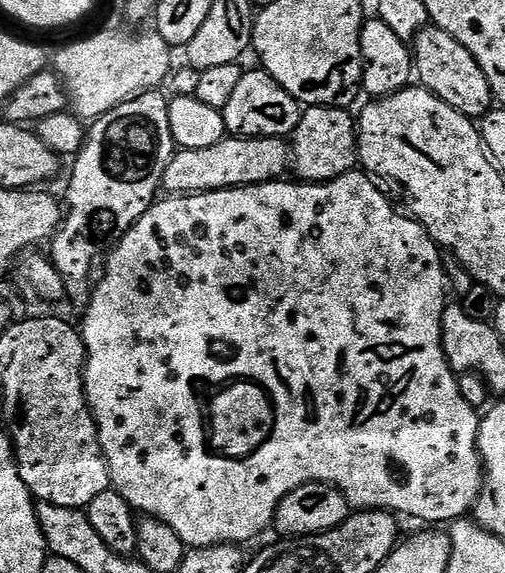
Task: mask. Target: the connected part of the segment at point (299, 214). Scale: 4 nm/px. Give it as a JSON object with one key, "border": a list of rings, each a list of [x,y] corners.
{"border":[[[349,172],[349,173],[346,173],[346,174],[343,174],[343,175],[342,175],[342,176],[338,176],[338,177],[337,177],[337,178],[335,178],[335,179],[334,179],[334,180],[330,180],[330,181],[329,181],[329,182],[301,182],[301,181],[299,181],[299,180],[291,180],[291,181],[292,181],[292,182],[288,182],[288,181],[289,181],[289,180],[277,180],[277,181],[275,181],[275,182],[263,182],[263,183],[262,183],[262,184],[258,184],[258,185],[257,185],[257,186],[239,186],[239,187],[238,187],[238,188],[230,188],[230,189],[229,189],[229,190],[211,190],[211,191],[210,191],[210,192],[202,192],[202,193],[201,193],[201,194],[181,194],[181,195],[179,195],[179,196],[164,196],[164,197],[161,197],[161,198],[160,198],[160,199],[159,199],[159,200],[157,200],[157,201],[155,201],[155,202],[153,202],[153,204],[152,204],[152,207],[151,207],[151,208],[150,208],[150,209],[149,209],[149,210],[147,210],[147,212],[146,212],[146,213],[144,213],[144,215],[143,215],[143,216],[142,216],[142,220],[138,220],[138,221],[137,221],[137,222],[135,222],[135,223],[134,223],[134,225],[132,225],[132,226],[131,226],[131,227],[130,227],[130,229],[129,229],[129,230],[127,230],[127,231],[126,231],[126,233],[125,233],[125,234],[124,234],[124,238],[123,238],[123,240],[121,240],[121,241],[120,241],[120,242],[117,242],[117,243],[116,243],[116,245],[115,245],[115,247],[114,247],[114,249],[113,249],[113,250],[112,250],[112,251],[111,251],[111,253],[109,253],[109,254],[108,254],[108,255],[107,255],[107,258],[106,258],[106,261],[105,261],[105,262],[104,262],[104,263],[103,263],[103,266],[104,266],[104,265],[105,265],[105,266],[104,266],[104,275],[102,275],[102,276],[101,276],[101,278],[100,278],[100,283],[98,283],[98,282],[99,282],[99,278],[98,278],[98,281],[97,281],[97,282],[96,282],[96,283],[95,283],[95,286],[94,286],[94,289],[93,289],[93,290],[92,290],[92,291],[91,291],[91,294],[90,294],[90,297],[89,297],[89,299],[88,299],[88,304],[87,304],[87,307],[86,307],[86,309],[85,309],[85,310],[84,310],[84,311],[83,311],[83,314],[84,314],[84,313],[85,313],[85,314],[84,314],[84,326],[83,326],[83,325],[82,325],[82,337],[83,337],[83,339],[84,339],[84,353],[85,353],[85,355],[86,355],[86,361],[85,361],[85,364],[84,364],[84,394],[85,394],[85,395],[86,395],[86,396],[87,396],[87,397],[88,397],[88,406],[89,406],[89,407],[90,407],[90,408],[91,408],[91,409],[92,409],[92,418],[93,418],[93,419],[94,419],[94,421],[96,421],[96,431],[97,431],[97,432],[98,432],[98,436],[99,436],[99,437],[100,437],[100,447],[101,447],[101,448],[102,448],[102,452],[103,452],[103,453],[104,453],[104,458],[105,458],[105,459],[106,459],[106,461],[107,461],[107,462],[108,462],[108,476],[109,476],[109,479],[110,479],[110,486],[111,486],[111,489],[114,489],[114,490],[117,490],[117,492],[118,492],[118,493],[120,493],[120,495],[121,495],[121,496],[122,496],[122,500],[126,500],[126,504],[130,504],[130,505],[131,505],[131,506],[132,506],[132,509],[133,509],[133,511],[136,511],[136,512],[139,512],[139,513],[140,513],[140,514],[141,514],[141,515],[144,515],[144,516],[147,516],[147,517],[150,517],[150,518],[156,518],[156,519],[157,519],[157,520],[158,520],[158,521],[159,521],[159,522],[161,522],[161,523],[162,523],[162,524],[166,524],[166,525],[167,525],[167,526],[169,526],[169,527],[170,527],[170,528],[174,528],[174,532],[178,532],[178,536],[179,536],[179,537],[180,537],[180,538],[181,538],[181,539],[182,539],[182,540],[183,540],[183,541],[184,541],[184,544],[185,544],[185,547],[188,547],[188,548],[195,548],[195,547],[197,547],[197,546],[230,546],[230,545],[233,545],[233,544],[245,544],[245,543],[244,543],[244,542],[248,542],[248,541],[250,541],[250,540],[251,540],[251,538],[256,538],[256,537],[258,537],[258,536],[259,536],[259,534],[260,534],[260,533],[262,533],[262,532],[263,532],[263,530],[264,530],[264,529],[266,529],[266,528],[267,528],[267,526],[268,526],[268,529],[269,529],[269,527],[271,527],[271,526],[272,526],[272,525],[273,525],[273,523],[275,523],[275,520],[276,520],[276,509],[277,509],[277,508],[279,508],[279,507],[280,507],[280,502],[281,502],[281,501],[282,501],[282,499],[283,499],[283,498],[285,498],[285,496],[287,496],[287,494],[289,494],[289,493],[290,493],[290,492],[294,492],[294,488],[298,488],[298,487],[299,487],[299,486],[301,486],[301,485],[302,485],[302,484],[310,484],[310,483],[311,483],[311,482],[325,482],[325,483],[326,483],[326,484],[330,484],[330,485],[331,485],[331,486],[336,486],[336,487],[338,487],[338,488],[339,488],[339,489],[340,489],[340,491],[342,491],[342,492],[343,492],[343,494],[344,494],[344,495],[345,495],[345,496],[346,496],[346,500],[347,500],[347,501],[348,501],[348,505],[349,505],[349,507],[352,507],[352,508],[355,508],[355,509],[356,509],[356,510],[357,510],[357,511],[361,511],[361,510],[387,510],[387,511],[389,511],[389,512],[391,512],[391,513],[392,513],[392,514],[393,514],[393,515],[396,515],[396,516],[401,516],[401,515],[400,515],[400,514],[405,514],[405,516],[406,516],[406,517],[408,517],[408,518],[417,518],[417,520],[418,520],[418,521],[420,521],[420,522],[428,522],[428,523],[424,523],[424,524],[444,524],[444,523],[440,523],[440,522],[445,522],[445,524],[451,524],[451,523],[453,523],[453,522],[455,522],[455,521],[456,521],[456,519],[457,519],[457,518],[462,518],[462,517],[465,517],[465,515],[467,515],[467,514],[468,514],[468,513],[469,513],[469,511],[471,511],[471,510],[472,510],[472,509],[473,509],[473,507],[475,507],[475,504],[476,504],[476,502],[477,502],[477,501],[478,501],[478,499],[479,499],[479,498],[480,498],[480,489],[482,489],[482,488],[483,488],[483,486],[484,486],[484,464],[483,464],[483,462],[481,462],[481,461],[480,461],[480,419],[481,419],[481,415],[480,415],[480,414],[479,414],[479,413],[477,413],[477,411],[476,411],[476,410],[475,410],[475,409],[474,409],[474,407],[472,407],[472,405],[470,405],[470,403],[467,403],[467,402],[466,402],[466,400],[464,400],[464,399],[463,399],[463,398],[462,398],[462,393],[460,393],[460,391],[459,391],[459,384],[458,384],[458,382],[457,382],[457,379],[458,379],[458,378],[457,378],[457,375],[456,375],[456,374],[455,374],[455,373],[454,373],[454,371],[453,371],[453,368],[452,368],[452,366],[451,366],[451,365],[450,365],[450,363],[449,363],[449,362],[448,362],[448,361],[447,361],[447,360],[446,360],[446,356],[445,356],[445,355],[444,355],[444,349],[443,349],[443,348],[442,348],[442,316],[443,316],[443,315],[444,315],[444,308],[445,308],[445,306],[447,306],[447,305],[449,305],[449,302],[450,302],[450,283],[449,283],[449,281],[448,281],[448,271],[447,271],[447,269],[446,269],[446,263],[445,263],[445,264],[444,264],[444,262],[443,262],[443,260],[442,260],[442,259],[440,259],[440,254],[441,254],[441,255],[442,255],[442,250],[441,250],[441,247],[439,247],[439,246],[437,246],[437,245],[436,245],[436,241],[434,241],[434,240],[433,240],[433,238],[431,238],[431,237],[430,237],[430,235],[428,235],[428,233],[427,233],[427,232],[426,232],[426,228],[425,228],[425,227],[424,227],[424,226],[423,226],[423,224],[422,224],[422,223],[420,223],[420,222],[418,222],[418,221],[416,221],[416,219],[415,219],[415,218],[413,218],[413,217],[411,217],[411,216],[409,216],[409,215],[408,215],[408,214],[407,214],[407,213],[404,213],[404,212],[401,212],[401,211],[400,211],[400,210],[399,210],[399,209],[397,209],[397,210],[398,210],[398,211],[396,211],[396,210],[395,210],[395,208],[394,208],[394,207],[392,207],[392,205],[394,205],[394,202],[393,202],[393,199],[392,199],[392,198],[391,198],[391,197],[389,197],[389,195],[388,195],[388,194],[387,194],[387,193],[385,193],[385,191],[384,191],[384,190],[383,190],[383,189],[381,189],[381,187],[380,187],[380,186],[379,186],[379,185],[377,185],[377,183],[376,183],[376,182],[375,182],[375,181],[373,181],[373,179],[372,179],[372,178],[371,178],[371,177],[369,177],[369,175],[367,175],[367,174],[365,174],[365,173],[363,173],[363,172]]]}

